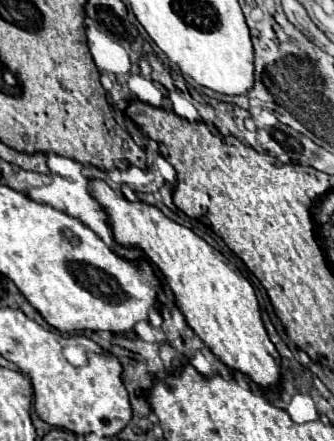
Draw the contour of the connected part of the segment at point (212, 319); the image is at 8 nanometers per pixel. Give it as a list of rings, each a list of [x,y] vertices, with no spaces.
[[[91,178],[87,184],[93,200],[107,216],[115,242],[125,248],[139,248],[159,270],[175,296],[177,308],[205,346],[229,368],[247,374],[263,388],[277,390],[281,356],[265,332],[253,286],[243,274],[191,228],[173,222],[159,208],[147,202],[131,202],[115,194],[115,190],[99,178]]]

